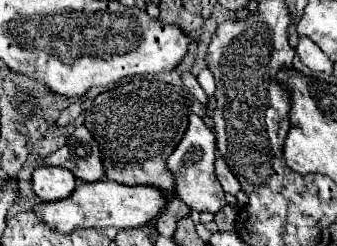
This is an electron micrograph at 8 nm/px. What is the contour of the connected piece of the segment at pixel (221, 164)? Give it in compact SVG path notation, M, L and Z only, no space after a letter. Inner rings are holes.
M217 158L217 162L215 162L215 174L217 174L217 180L219 180L219 184L223 186L223 190L227 194L235 196L241 190L239 180L233 176L233 172L229 170L229 166L227 166L227 162L223 158Z

